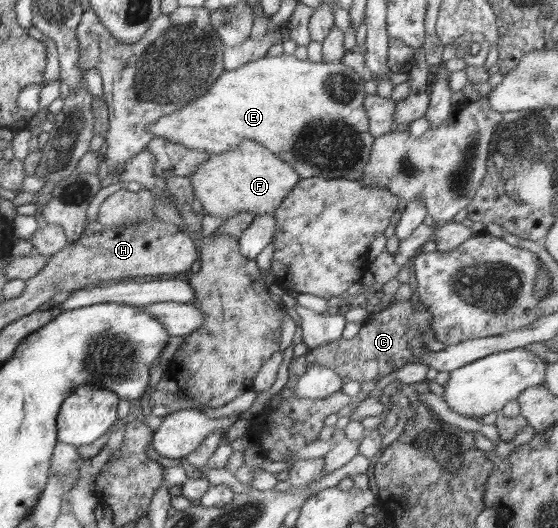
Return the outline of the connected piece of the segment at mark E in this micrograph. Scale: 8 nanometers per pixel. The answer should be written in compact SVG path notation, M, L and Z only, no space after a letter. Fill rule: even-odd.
M294 54L269 55L253 60L236 70L221 74L208 93L189 102L180 110L153 122L153 137L163 137L188 149L215 154L239 147L245 139L260 143L291 164L304 179L349 179L351 173L364 170L370 159L376 137L370 131L364 107L363 75L339 62L301 61Z

